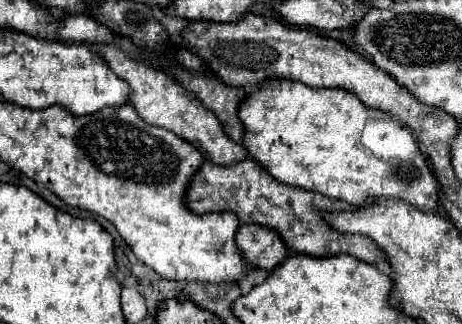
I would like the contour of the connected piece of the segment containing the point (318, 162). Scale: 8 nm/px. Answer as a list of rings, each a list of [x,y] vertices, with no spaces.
[[[267,80],[263,82],[253,94],[249,94],[243,104],[239,106],[239,120],[243,122],[245,128],[245,138],[243,146],[247,154],[257,160],[275,180],[289,184],[289,186],[299,186],[305,190],[319,192],[329,198],[345,200],[353,206],[365,204],[369,198],[399,198],[405,200],[421,210],[435,212],[437,208],[437,180],[427,164],[427,158],[417,150],[411,154],[393,154],[393,156],[381,156],[371,152],[363,142],[363,128],[373,122],[373,120],[393,120],[385,112],[371,110],[361,100],[343,90],[343,88],[309,88],[301,82],[293,80]]]

